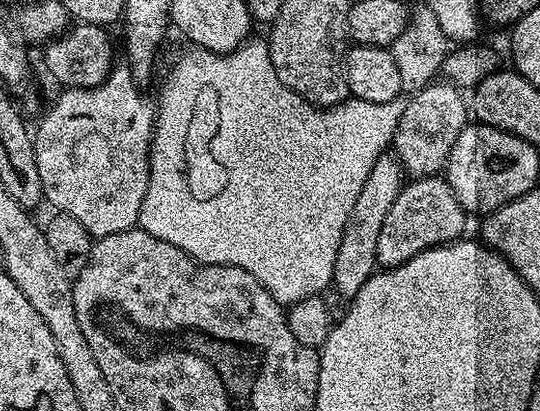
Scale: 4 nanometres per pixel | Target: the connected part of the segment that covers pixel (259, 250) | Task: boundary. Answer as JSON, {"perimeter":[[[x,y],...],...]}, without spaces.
{"perimeter":[[[193,45],[190,48],[186,55],[178,57],[177,64],[170,69],[161,87],[161,96],[155,99],[153,143],[149,147],[149,184],[141,206],[140,230],[183,249],[183,253],[199,263],[218,263],[251,273],[251,277],[258,279],[282,305],[320,296],[325,293],[321,291],[330,290],[335,273],[335,253],[339,253],[339,241],[343,241],[347,217],[351,209],[355,209],[355,197],[359,197],[357,183],[333,183],[333,179],[329,179],[329,119],[321,119],[313,103],[308,103],[279,81],[279,73],[275,73],[275,65],[271,65],[269,58],[233,59],[237,57],[217,55],[205,47]]]}

